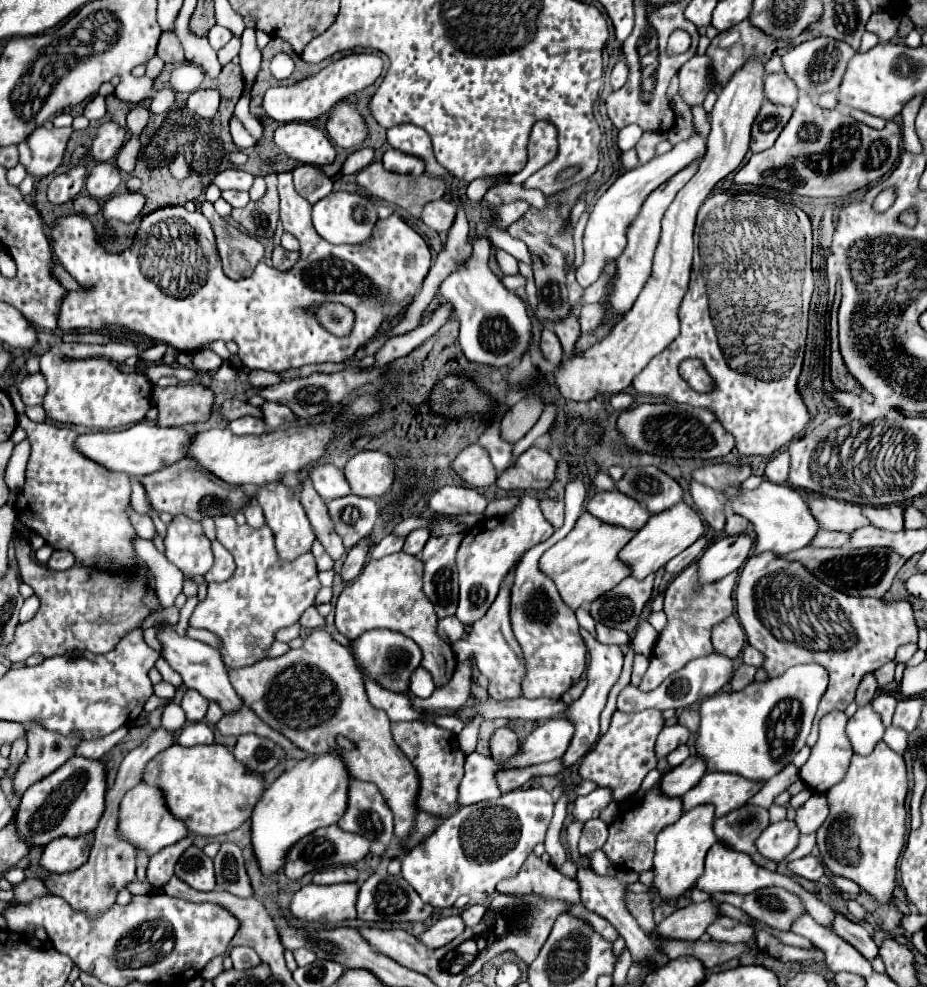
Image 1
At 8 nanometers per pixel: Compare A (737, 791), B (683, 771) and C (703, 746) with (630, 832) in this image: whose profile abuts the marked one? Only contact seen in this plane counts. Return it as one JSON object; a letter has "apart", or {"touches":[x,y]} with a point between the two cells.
{"A":{"touches":[681,805]},"B":{"touches":[665,795]},"C":"apart"}

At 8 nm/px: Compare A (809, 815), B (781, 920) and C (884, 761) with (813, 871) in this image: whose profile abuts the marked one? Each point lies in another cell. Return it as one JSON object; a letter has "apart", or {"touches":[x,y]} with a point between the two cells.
{"A":"apart","B":"apart","C":{"touches":[823,864]}}

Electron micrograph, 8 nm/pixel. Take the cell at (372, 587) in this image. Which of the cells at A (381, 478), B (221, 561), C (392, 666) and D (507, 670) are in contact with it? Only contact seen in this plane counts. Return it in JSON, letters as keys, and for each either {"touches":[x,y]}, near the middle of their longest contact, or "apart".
{"A":"apart","B":"apart","C":{"touches":[397,632]},"D":{"touches":[455,653]}}

